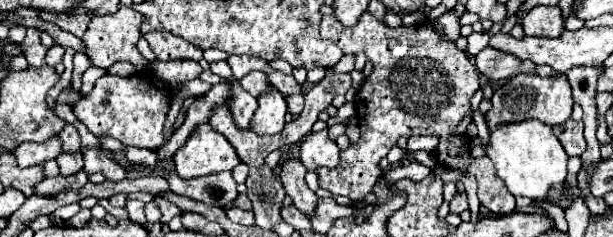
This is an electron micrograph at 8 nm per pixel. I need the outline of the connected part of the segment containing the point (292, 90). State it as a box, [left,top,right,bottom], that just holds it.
[265,66,303,96]

